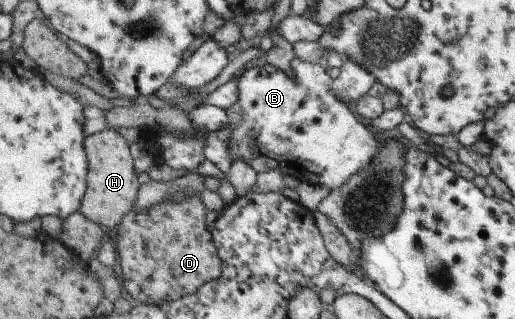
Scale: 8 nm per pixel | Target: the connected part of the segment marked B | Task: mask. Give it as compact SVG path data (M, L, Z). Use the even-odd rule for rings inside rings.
M296 57L289 67L295 81L287 77L285 69L271 63L242 73L238 100L226 109L232 130L228 151L231 161L243 160L258 174L278 169L301 182L339 189L375 159L382 145L335 95L334 79L323 63L312 64Z

